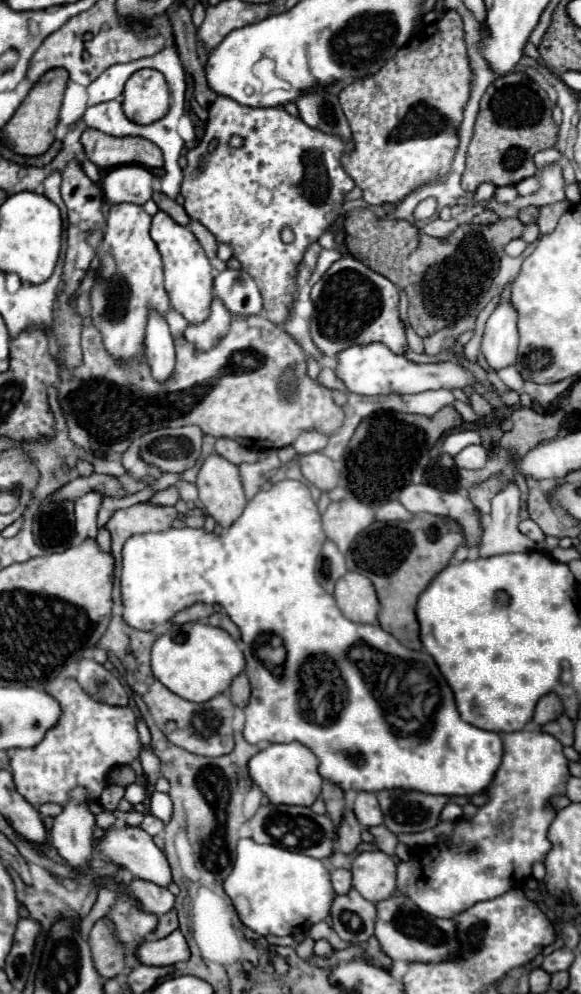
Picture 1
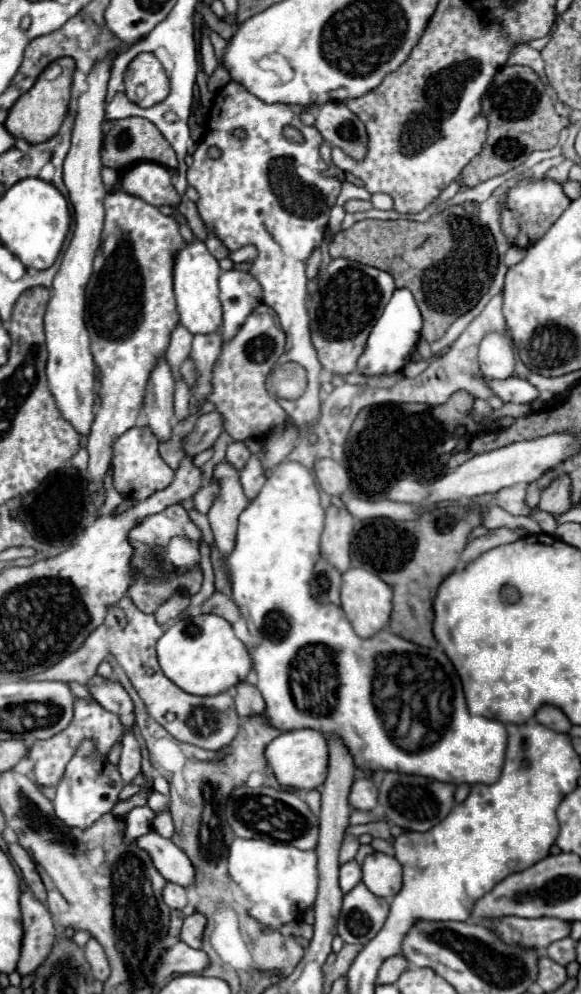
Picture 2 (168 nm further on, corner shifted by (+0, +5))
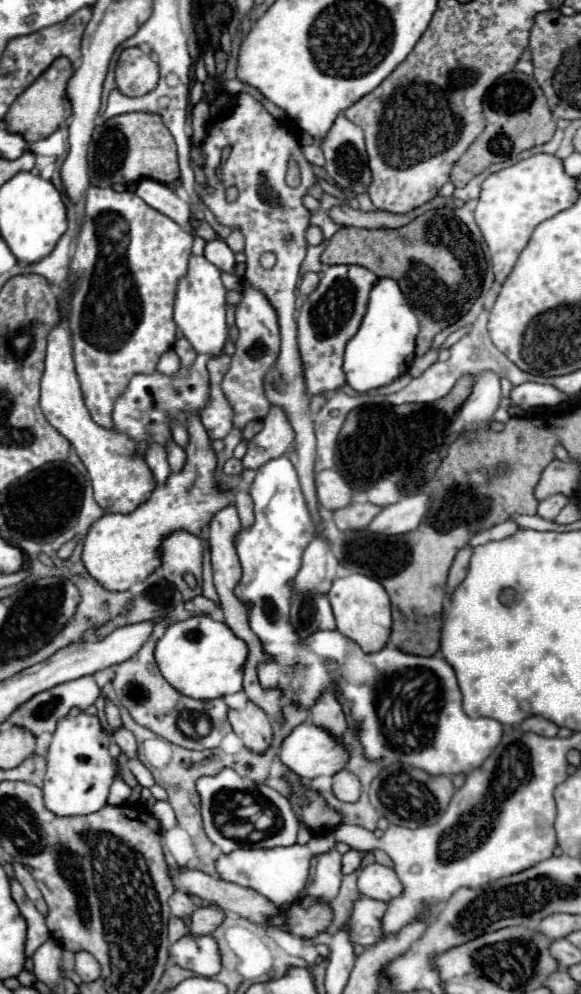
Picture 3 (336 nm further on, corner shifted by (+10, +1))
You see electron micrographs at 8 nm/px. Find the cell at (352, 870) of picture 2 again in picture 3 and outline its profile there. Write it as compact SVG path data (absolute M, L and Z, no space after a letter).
M351 849L351 851L347 851L345 855L343 855L343 875L349 875L349 873L353 873L355 869L359 869L359 865L361 865L361 857L363 857L363 853L361 851L355 851L355 849Z

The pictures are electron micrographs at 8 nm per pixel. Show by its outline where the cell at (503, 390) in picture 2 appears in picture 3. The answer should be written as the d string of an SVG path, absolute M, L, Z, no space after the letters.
M523 383L511 389L509 399L521 407L555 407L565 401L565 395L551 385Z

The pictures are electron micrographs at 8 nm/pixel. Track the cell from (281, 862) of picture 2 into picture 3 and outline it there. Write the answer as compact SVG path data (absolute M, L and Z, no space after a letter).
M335 831L317 833L311 837L307 845L293 845L293 847L275 847L275 849L259 849L259 847L239 847L227 855L219 855L217 859L217 873L223 881L237 883L247 889L255 889L259 895L263 895L267 901L271 901L277 909L283 909L295 901L299 901L299 895L305 891L307 879L309 879L309 867L311 859L315 855L321 855L329 849L333 849L337 843Z

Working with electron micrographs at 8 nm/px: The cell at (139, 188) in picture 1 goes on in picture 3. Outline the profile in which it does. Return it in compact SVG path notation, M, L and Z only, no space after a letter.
M141 179L135 187L135 193L153 209L161 211L169 219L173 219L179 225L185 225L191 217L191 205L175 195L167 185L155 181L155 179Z

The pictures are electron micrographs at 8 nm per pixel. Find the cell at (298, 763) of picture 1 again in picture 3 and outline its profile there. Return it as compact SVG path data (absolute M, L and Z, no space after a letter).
M301 723L283 739L283 743L279 747L279 759L301 781L311 781L321 775L331 777L331 775L339 773L343 769L343 765L347 763L347 751L345 751L345 747L337 747L337 743L333 743L333 737L327 731L313 727L313 723Z

